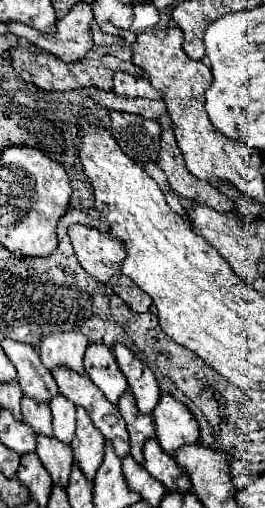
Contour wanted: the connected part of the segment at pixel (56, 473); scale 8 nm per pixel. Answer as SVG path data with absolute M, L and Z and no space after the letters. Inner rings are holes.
M37 436L37 450L35 450L43 462L43 466L47 468L47 472L51 474L53 482L59 486L67 486L69 474L71 474L71 466L73 466L73 450L69 444L59 442L57 438L49 438L49 436Z

